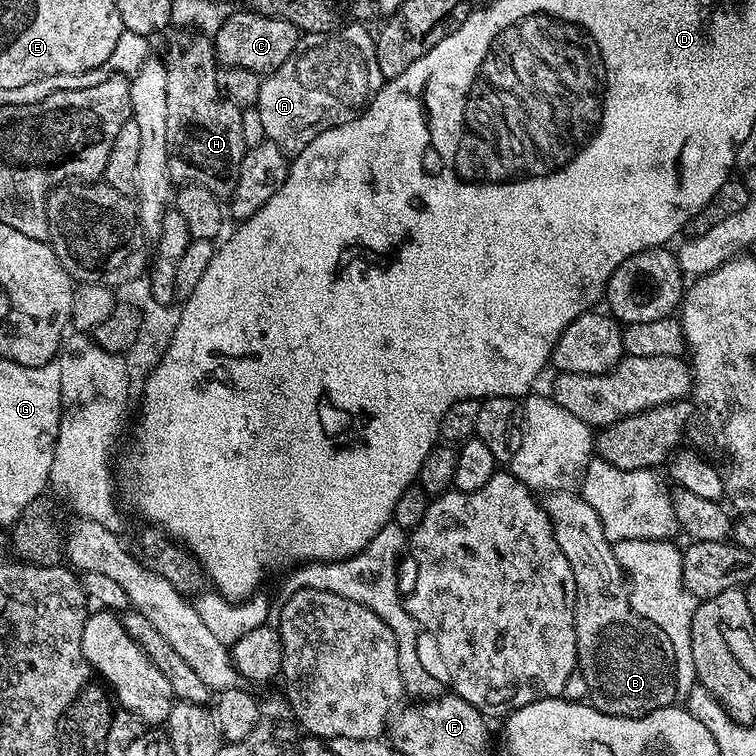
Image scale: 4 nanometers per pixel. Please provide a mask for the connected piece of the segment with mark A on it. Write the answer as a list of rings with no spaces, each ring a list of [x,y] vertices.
[[[348,24],[336,32],[309,32],[301,35],[290,58],[286,58],[286,62],[282,62],[276,72],[269,72],[261,79],[254,110],[262,118],[262,130],[271,143],[283,148],[285,153],[295,154],[318,138],[318,134],[350,122],[368,107],[386,82],[378,70],[376,37],[368,30],[363,24]]]

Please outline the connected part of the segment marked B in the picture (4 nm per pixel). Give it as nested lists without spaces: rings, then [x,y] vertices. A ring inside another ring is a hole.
[[[575,491],[547,493],[543,497],[542,503],[544,513],[548,515],[552,523],[554,538],[558,542],[562,554],[566,554],[566,562],[570,562],[570,570],[574,574],[574,586],[576,587],[576,609],[574,610],[574,622],[576,623],[576,659],[582,678],[586,678],[588,700],[592,707],[611,716],[645,716],[659,708],[673,707],[675,700],[672,699],[676,696],[676,664],[672,661],[674,642],[669,636],[662,634],[662,630],[658,630],[658,626],[654,626],[641,613],[635,612],[630,606],[628,589],[626,587],[626,573],[620,567],[620,563],[614,558],[614,550],[612,549],[613,541],[606,538],[606,534],[602,530],[602,522],[598,518],[598,514],[594,514],[594,506],[587,504],[584,501],[583,495],[577,494]]]

